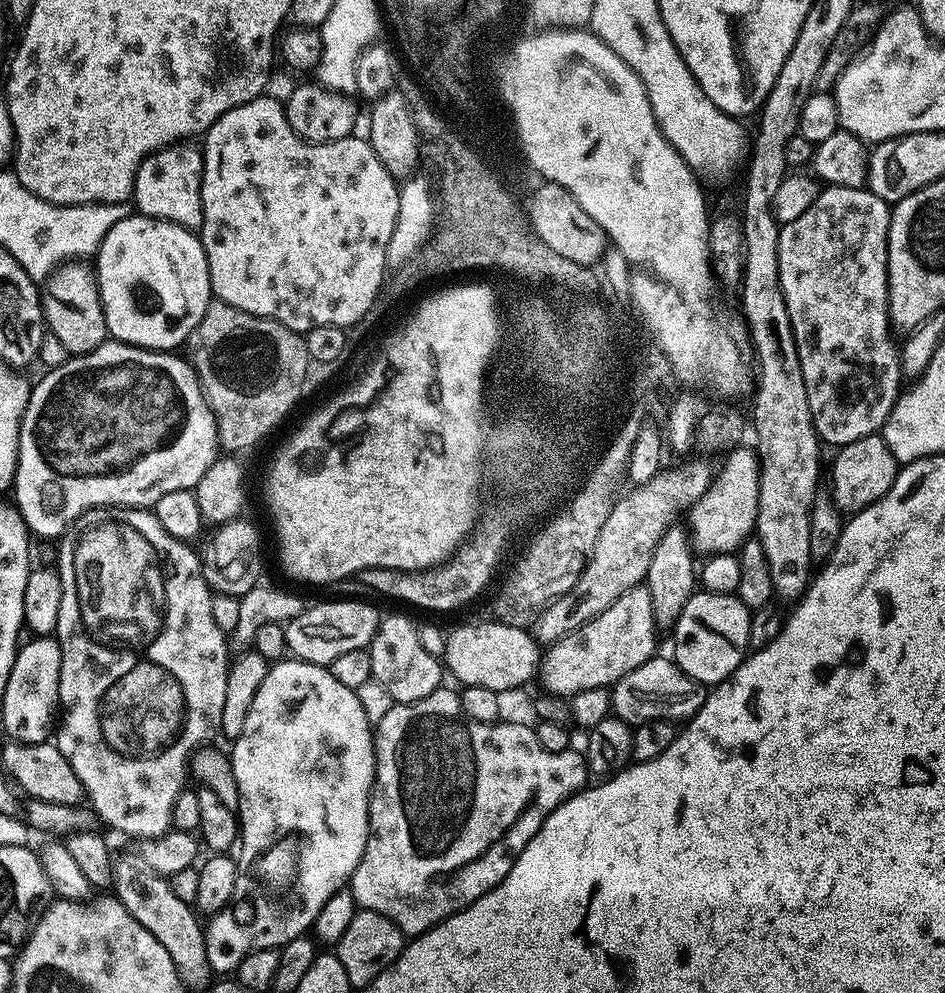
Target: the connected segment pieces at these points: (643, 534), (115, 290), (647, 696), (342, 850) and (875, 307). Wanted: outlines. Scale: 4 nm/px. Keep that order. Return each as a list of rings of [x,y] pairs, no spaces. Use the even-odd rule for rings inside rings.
[[[696,462],[685,468],[672,468],[669,472],[660,470],[648,482],[635,485],[631,489],[633,492],[626,493],[609,510],[608,517],[599,521],[591,541],[588,563],[578,582],[574,582],[574,586],[566,594],[562,594],[557,600],[551,600],[532,621],[530,635],[537,645],[557,644],[564,636],[590,622],[592,617],[602,614],[602,610],[622,598],[622,594],[643,585],[658,542],[673,527],[672,519],[680,511],[683,513],[698,502],[698,498],[711,484],[713,475],[713,469]]]
[[[130,214],[108,231],[94,259],[94,271],[100,286],[100,301],[104,304],[108,334],[121,344],[153,350],[179,349],[176,347],[179,344],[181,347],[191,336],[214,299],[206,254],[199,235],[195,231],[171,224],[169,220]]]
[[[661,654],[653,655],[642,666],[627,672],[624,677],[616,681],[611,689],[612,694],[612,712],[619,716],[621,720],[629,722],[643,722],[646,720],[670,720],[673,722],[687,722],[696,715],[696,711],[704,704],[706,695],[705,685],[700,684],[690,674],[686,674],[677,666],[675,659],[668,660]]]
[[[285,658],[273,663],[268,669],[262,686],[258,686],[258,694],[254,694],[254,702],[250,702],[250,714],[246,714],[246,726],[242,726],[242,734],[231,745],[230,759],[234,770],[234,782],[238,782],[238,819],[240,834],[238,837],[238,863],[236,866],[236,881],[232,900],[206,924],[204,945],[206,956],[212,966],[213,973],[235,973],[242,958],[259,948],[279,949],[289,944],[295,936],[303,936],[315,925],[322,906],[334,893],[345,887],[352,871],[359,866],[364,858],[364,847],[368,841],[368,801],[374,796],[374,781],[376,779],[376,745],[374,743],[374,728],[368,723],[366,714],[362,714],[362,702],[358,702],[353,689],[342,686],[338,678],[322,664],[307,664],[305,660]]]
[[[828,186],[817,195],[817,200],[804,214],[783,225],[778,242],[778,270],[780,271],[780,285],[786,302],[786,310],[790,318],[790,335],[796,339],[795,363],[804,379],[806,398],[810,406],[812,424],[816,428],[817,437],[821,441],[835,446],[843,446],[861,440],[867,436],[877,435],[888,421],[888,415],[896,404],[896,398],[902,391],[902,377],[900,374],[900,354],[897,343],[888,337],[890,321],[888,318],[888,227],[892,221],[890,206],[882,198],[878,198],[867,187],[843,188]]]

